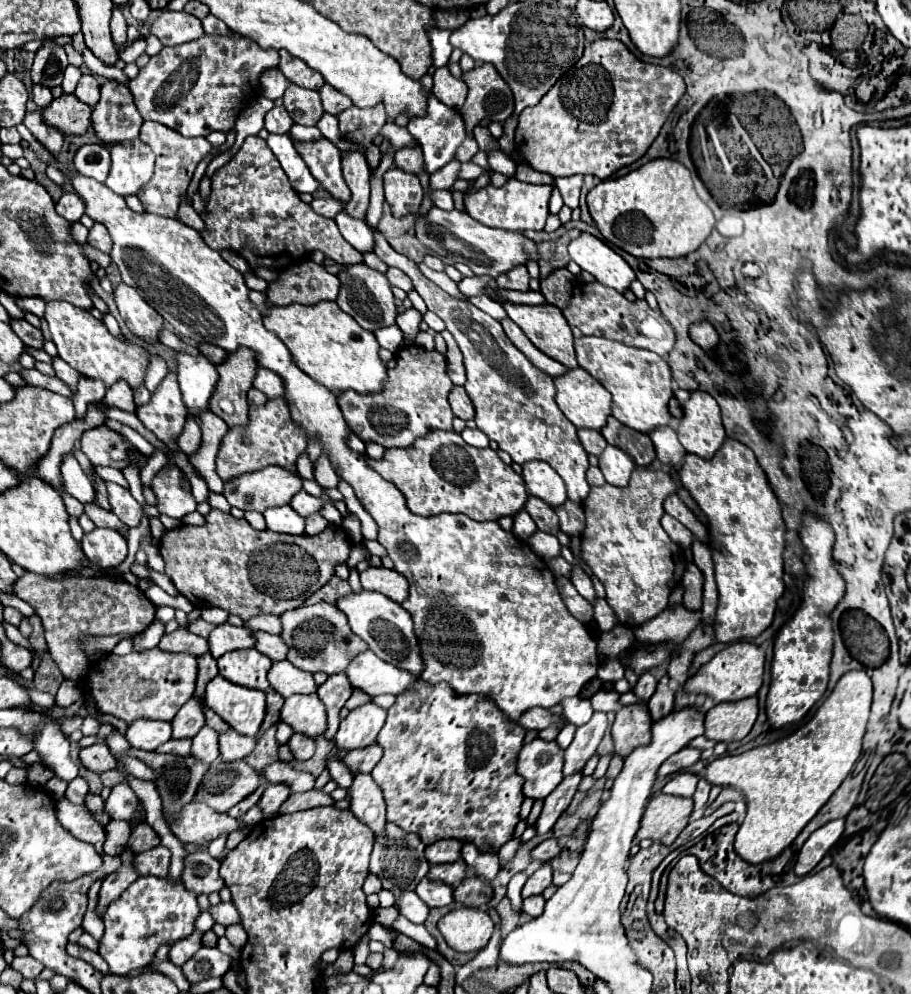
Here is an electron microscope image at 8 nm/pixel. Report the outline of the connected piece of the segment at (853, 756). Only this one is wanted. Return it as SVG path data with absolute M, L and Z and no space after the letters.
M865 669L849 671L837 681L833 693L823 701L823 705L817 709L813 719L805 723L803 727L799 727L797 731L793 731L789 737L775 741L771 745L755 747L741 755L717 757L713 763L705 767L705 773L711 785L721 785L721 787L729 785L741 791L745 797L746 816L735 837L735 853L743 861L751 865L761 865L761 863L767 863L779 857L783 849L787 849L795 841L795 837L803 831L803 827L817 815L817 811L837 791L837 787L851 773L855 761L861 755L861 739L865 735L865 727L869 719L871 697L873 697L873 685Z

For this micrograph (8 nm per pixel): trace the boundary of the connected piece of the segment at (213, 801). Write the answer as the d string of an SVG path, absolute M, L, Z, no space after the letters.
M217 761L203 775L195 801L203 801L211 809L227 813L233 805L249 797L259 785L259 773L245 761Z

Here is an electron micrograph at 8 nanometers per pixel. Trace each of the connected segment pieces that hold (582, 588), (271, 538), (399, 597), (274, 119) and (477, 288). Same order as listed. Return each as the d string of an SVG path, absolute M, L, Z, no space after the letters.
M573 567L573 573L571 573L571 583L575 585L575 589L577 589L577 593L583 597L583 599L587 599L591 605L595 605L595 589L593 589L593 583L591 583L591 579L581 571L581 569L577 569L577 567Z
M211 509L205 525L181 525L165 531L159 553L165 561L165 575L193 607L219 607L239 615L243 621L255 615L281 615L297 609L319 591L335 573L335 565L345 563L351 539L341 525L329 525L319 535L273 535L255 531L245 519Z
M369 567L367 571L359 573L361 579L361 587L365 591L377 591L383 593L385 597L389 597L395 603L403 603L407 593L407 583L403 575L397 575L395 571L389 571L385 567Z
M273 107L267 115L265 115L265 129L269 133L279 133L285 135L291 131L293 127L293 119L289 117L289 113L285 111L285 107Z
M465 277L461 283L459 283L459 291L461 291L461 295L463 297L473 297L473 295L481 295L483 293L483 287L485 287L485 283L489 285L489 283L493 283L489 277Z

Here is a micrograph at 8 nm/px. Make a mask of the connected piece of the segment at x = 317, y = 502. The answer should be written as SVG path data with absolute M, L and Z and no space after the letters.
M305 491L295 493L293 499L289 501L289 505L293 507L293 511L295 511L297 515L301 515L301 517L307 517L307 515L311 515L311 513L317 513L317 511L321 509L321 503L323 503L323 499L311 497L311 495L305 493Z

